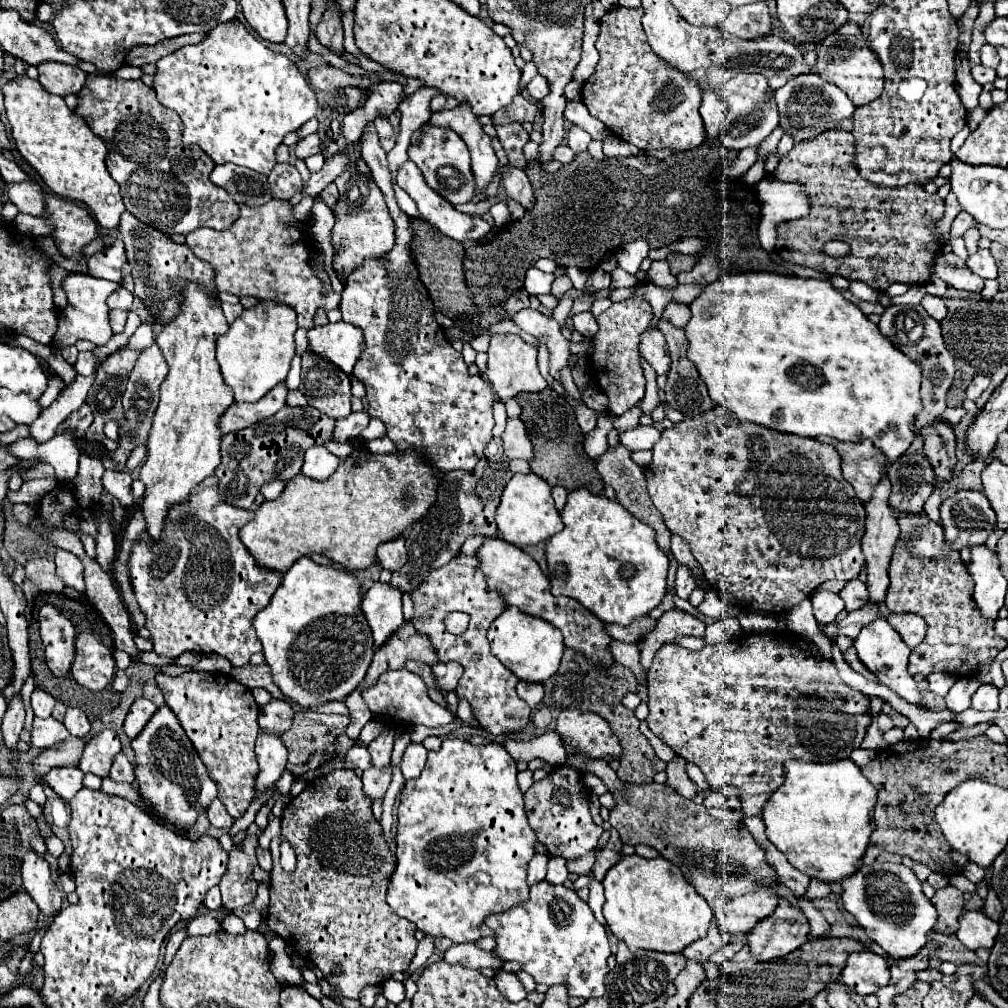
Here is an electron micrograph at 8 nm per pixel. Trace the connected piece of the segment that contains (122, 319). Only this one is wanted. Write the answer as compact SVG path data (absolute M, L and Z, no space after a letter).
M109 310L109 322L111 322L113 334L123 332L125 322L127 322L127 312L125 310Z

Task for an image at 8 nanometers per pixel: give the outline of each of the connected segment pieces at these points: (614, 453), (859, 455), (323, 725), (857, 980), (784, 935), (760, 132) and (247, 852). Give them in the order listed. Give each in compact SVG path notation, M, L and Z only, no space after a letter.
M615 446L609 448L599 460L597 460L597 472L601 474L603 482L607 482L609 486L613 486L615 494L617 494L617 502L627 508L637 520L641 520L643 524L651 526L655 530L655 542L659 546L659 550L663 550L669 556L669 530L665 530L665 522L661 522L661 514L657 514L657 508L649 502L649 494L645 490L645 478L643 478L643 470L631 460L631 452L625 446Z
M827 438L831 446L841 456L841 470L845 480L853 486L857 498L867 502L871 498L873 486L881 480L881 470L885 468L885 456L873 446L873 442L837 442Z
M297 712L293 726L281 736L289 750L287 770L293 772L295 776L315 770L317 758L321 758L321 750L345 733L347 726L349 726L347 716Z
M871 950L851 952L841 972L841 982L861 996L875 994L889 984L889 964L883 956Z
M779 900L777 910L751 930L747 946L755 958L775 960L803 946L807 938L809 922L801 908L793 906L789 900Z
M737 74L723 86L717 86L717 96L723 98L729 106L725 126L721 128L719 142L727 148L743 150L749 146L759 146L777 126L779 126L779 114L777 104L773 102L773 90L767 84L767 78L761 74Z
M249 834L241 848L233 848L229 854L227 872L221 876L219 890L223 904L227 908L241 908L253 902L257 896L257 882L251 876L253 866L257 864L255 848L257 848L257 834Z

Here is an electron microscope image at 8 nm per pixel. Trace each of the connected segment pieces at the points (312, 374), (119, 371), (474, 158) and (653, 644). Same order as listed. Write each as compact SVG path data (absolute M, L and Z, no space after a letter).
M309 350L301 356L301 386L307 404L329 418L345 418L351 414L351 382L337 366L329 366L325 358L313 358Z
M123 348L113 352L97 370L95 382L87 394L87 404L93 410L93 426L89 428L89 432L101 434L103 432L103 424L111 418L119 418L119 414L123 414L123 406L121 406L121 396L125 392L125 384L129 378L129 372L133 370L137 358L139 358L139 350L131 350L131 348Z
M457 106L453 110L435 112L431 122L437 126L449 126L455 130L471 152L471 170L475 176L475 192L471 202L487 200L485 188L497 176L497 156L491 146L491 138L483 132L477 116L469 110L469 106Z
M669 610L657 620L657 628L649 634L649 638L641 644L641 664L647 670L653 661L653 654L659 650L661 644L667 640L675 640L677 636L695 636L699 638L705 632L705 622L695 618L683 610Z

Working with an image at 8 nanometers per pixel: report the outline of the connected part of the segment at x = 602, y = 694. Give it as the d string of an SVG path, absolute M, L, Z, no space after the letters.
M565 648L561 666L557 670L557 674L553 674L553 678L549 678L549 682L543 684L545 686L545 698L543 702L555 710L583 710L583 712L595 712L601 718L605 718L611 726L611 732L619 738L619 744L623 748L621 754L621 768L617 770L617 776L621 782L629 782L629 784L651 784L653 776L661 770L665 770L665 762L657 758L657 754L653 752L649 740L639 732L639 720L635 718L633 710L627 710L621 704L621 698L627 692L635 692L637 690L637 682L635 676L629 668L621 666L621 664L613 664L609 670L597 670L591 662L585 662L585 658L581 658L581 654L577 654L575 650Z

